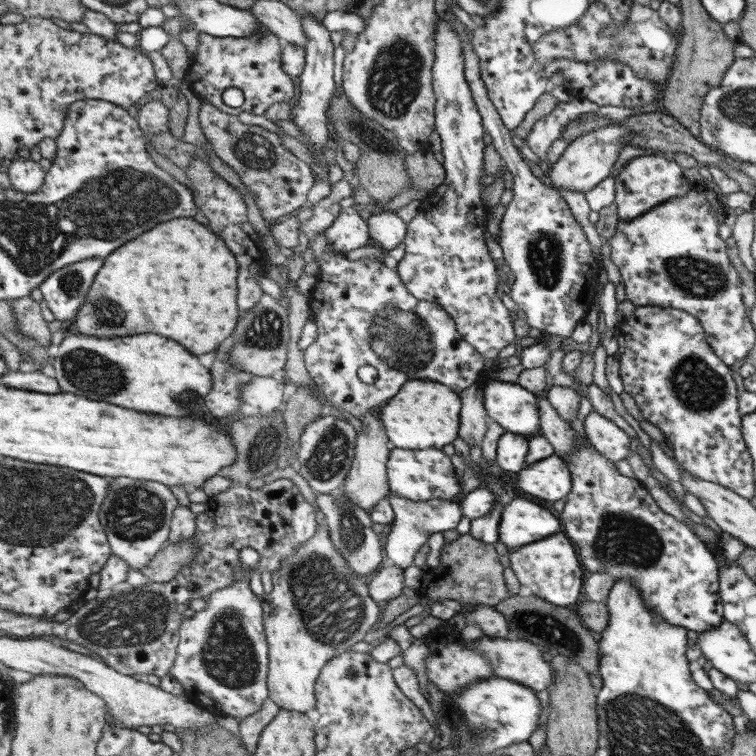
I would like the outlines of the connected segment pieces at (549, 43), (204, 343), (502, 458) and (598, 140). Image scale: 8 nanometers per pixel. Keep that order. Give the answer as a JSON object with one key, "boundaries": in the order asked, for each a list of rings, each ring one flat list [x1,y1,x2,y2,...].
{"boundaries":[[[601,2,591,4,578,24,557,32,549,32,543,40,534,45,534,55,543,66,549,66,555,58,568,58,575,62,592,62,598,58,611,58,617,63,624,62,637,78,656,82,656,90,662,91,670,68,674,62,675,48,678,47,677,34,673,33,658,17,656,10,647,6,632,4,627,20,619,26,611,22,612,16]],[[193,218,171,220,167,224,159,224,159,228,145,232,139,236,139,240,133,240,111,254,111,260,105,262,103,272,99,272,99,280,96,277,95,288,91,287,78,318,71,322,77,328,75,331,89,336,133,336,155,332,179,340,189,352,195,352,197,356,209,354,215,352,235,332,241,318,237,310,237,280,237,258,217,234]],[[509,431,501,437,496,463,501,470,510,473,521,473,527,467,530,437,515,434]],[[608,124,580,136,571,142,556,163,549,165,551,185,557,189,576,190,576,192,583,192,586,195,593,187,601,183,603,178,609,176,609,170,611,170,613,162,617,160,619,150,627,145,629,137,628,128,624,128,620,124]]]}

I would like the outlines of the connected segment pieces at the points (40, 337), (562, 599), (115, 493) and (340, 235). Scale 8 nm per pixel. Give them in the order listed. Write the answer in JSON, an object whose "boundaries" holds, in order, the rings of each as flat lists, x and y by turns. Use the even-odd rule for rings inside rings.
{"boundaries":[[[26,296,12,301,12,305,18,330,41,346,51,346,51,328,49,322,43,318,45,311,39,306,39,301]],[[563,532,548,536,514,550,510,555,511,568,521,585,531,589,533,595,557,606,577,608,583,589,583,568,577,556,577,547]],[[119,477,111,479,110,491,103,502,100,517,106,529,107,536,112,546,112,552,120,559,126,560,134,569,145,568,169,542,174,517,173,512,179,507,179,500,175,493,165,484,155,481,136,480,131,478]],[[352,206,347,207,342,209,333,226,326,230,326,237,337,251,351,252,369,244,370,225,359,216,359,211]]]}

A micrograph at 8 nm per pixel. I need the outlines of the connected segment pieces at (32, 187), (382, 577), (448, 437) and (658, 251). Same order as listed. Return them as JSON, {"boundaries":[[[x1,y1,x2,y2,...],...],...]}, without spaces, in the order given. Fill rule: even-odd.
{"boundaries":[[[30,157,14,159,7,173,13,190,24,193,37,192,46,181,46,173,41,164]],[[389,563,372,577,368,586,371,598,384,605,389,600,403,594,403,588,405,588,403,569]],[[410,380,402,386,403,392,395,396,383,412,383,422,387,424,387,434,397,448,406,450,441,450,447,444,454,444,460,436,462,414,462,397,446,384,436,383,434,380]],[[698,184,698,186,690,187,690,191,685,196,676,196,675,198,670,198,665,200,665,202,659,203,658,206,650,208,649,211,645,212,643,215,636,216,633,220,624,221,618,220,615,225,615,232,611,238,607,239,609,244,609,258,612,260,613,264,617,266,619,271,622,285,624,286,624,295,629,302,632,302,636,307,637,306,659,306,663,308,675,308,677,310,684,310,688,312,691,316,694,316,702,326,704,332,704,339,707,341,707,344,713,349,713,352,721,359,723,364,726,364,728,367,731,364,735,364,737,360,741,360,748,355,749,349,752,347,752,344,755,340,755,333,748,319,747,310,743,307,741,303,741,294,740,290,743,290,745,287,737,276,738,273,733,269,731,263,729,263,729,258,725,253,725,243,717,234,717,220,722,220,722,217,715,218,715,209,711,207,711,204,703,196,703,187]]]}

